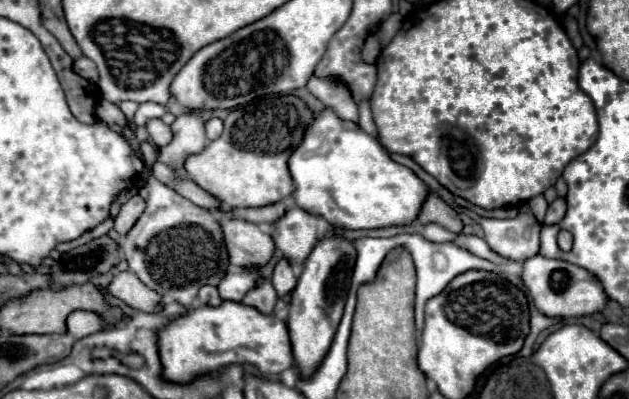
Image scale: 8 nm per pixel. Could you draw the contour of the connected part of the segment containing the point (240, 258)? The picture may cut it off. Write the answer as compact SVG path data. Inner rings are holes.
M245 219L223 221L223 235L229 251L229 261L237 267L265 265L277 251L273 237Z

